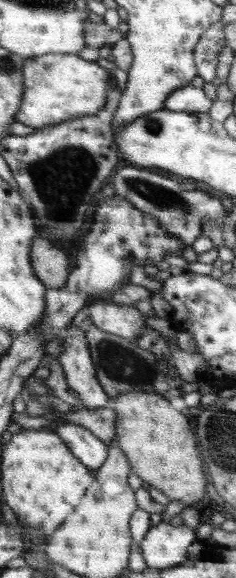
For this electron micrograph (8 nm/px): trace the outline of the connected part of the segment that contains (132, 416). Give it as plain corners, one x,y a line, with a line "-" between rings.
152,390
124,392
116,398
109,398
107,405
116,415
117,445
127,454
133,473
142,478
144,485
155,487
170,500
178,500
188,506
199,503
206,491
206,479
188,419
172,409
162,394

